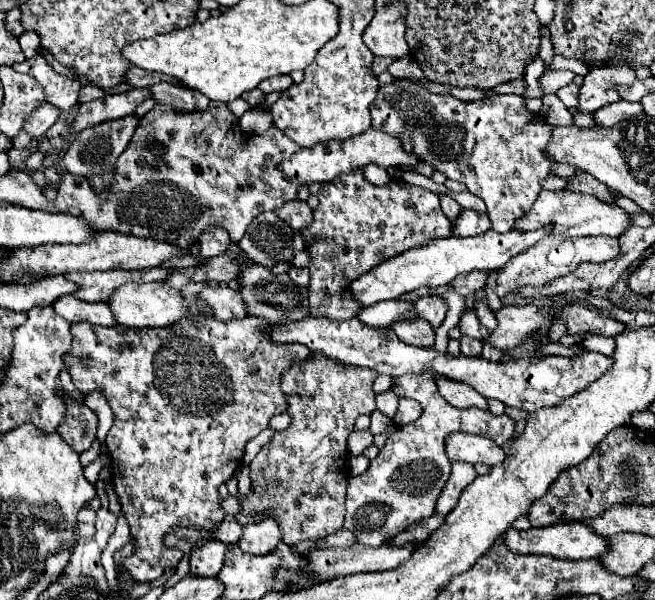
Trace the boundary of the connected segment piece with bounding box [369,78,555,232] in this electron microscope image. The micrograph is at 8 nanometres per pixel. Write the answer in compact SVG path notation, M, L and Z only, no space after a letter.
M401 78L401 100L393 100L397 96L397 86L387 84L381 86L377 92L377 98L371 102L371 118L373 128L387 132L395 138L403 136L405 132L411 136L411 144L407 146L409 152L417 152L417 158L431 164L435 170L443 172L447 178L463 182L467 190L475 196L479 196L485 206L487 214L491 216L491 230L495 232L509 232L519 216L525 216L535 204L541 182L551 174L551 166L555 162L547 160L543 156L543 148L547 146L547 140L551 136L551 126L543 120L543 116L533 114L525 108L525 100L515 94L505 96L489 96L477 102L463 102L453 98L451 94L433 94L429 92L423 82L415 82L409 78Z

